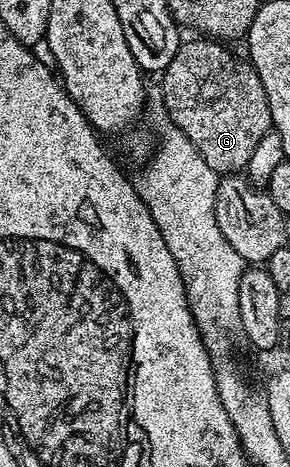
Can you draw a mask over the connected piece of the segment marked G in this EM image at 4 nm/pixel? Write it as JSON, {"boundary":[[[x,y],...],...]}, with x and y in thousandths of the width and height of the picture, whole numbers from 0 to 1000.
{"boundary":[[[728,81],[638,84],[621,103],[586,124],[586,141],[559,156],[566,171],[552,180],[552,197],[566,203],[566,231],[579,238],[590,272],[628,278],[655,304],[669,304],[669,321],[710,338],[710,355],[724,355],[748,373],[828,373],[852,362],[862,336],[903,304],[914,287],[941,281],[931,218],[917,193],[903,184],[903,167],[890,167],[883,143],[838,118],[810,120],[797,101]]]}

